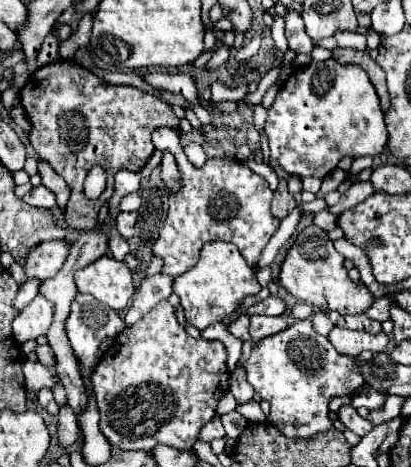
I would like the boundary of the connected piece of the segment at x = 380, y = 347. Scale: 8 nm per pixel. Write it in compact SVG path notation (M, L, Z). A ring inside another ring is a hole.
M335 326L329 336L331 344L339 354L345 356L357 356L363 350L371 352L383 352L389 344L389 336L385 332L381 334L367 334L367 332L357 332L357 330L347 330L341 326Z

